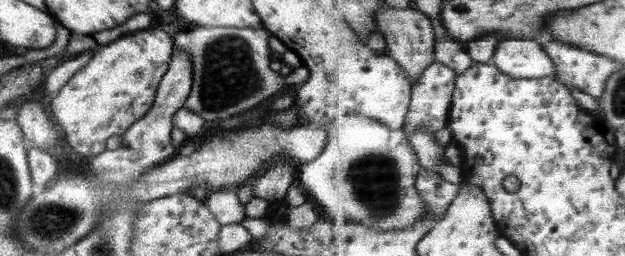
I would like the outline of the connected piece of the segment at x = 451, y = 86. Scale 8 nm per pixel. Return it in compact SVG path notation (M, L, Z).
M437 61L423 75L423 80L413 89L411 112L405 129L442 130L450 125L454 107L454 92L458 81L456 72Z

